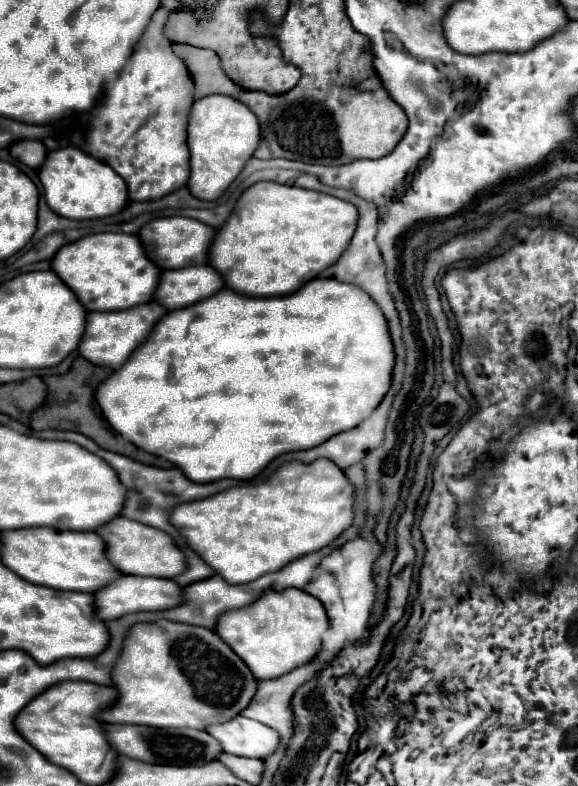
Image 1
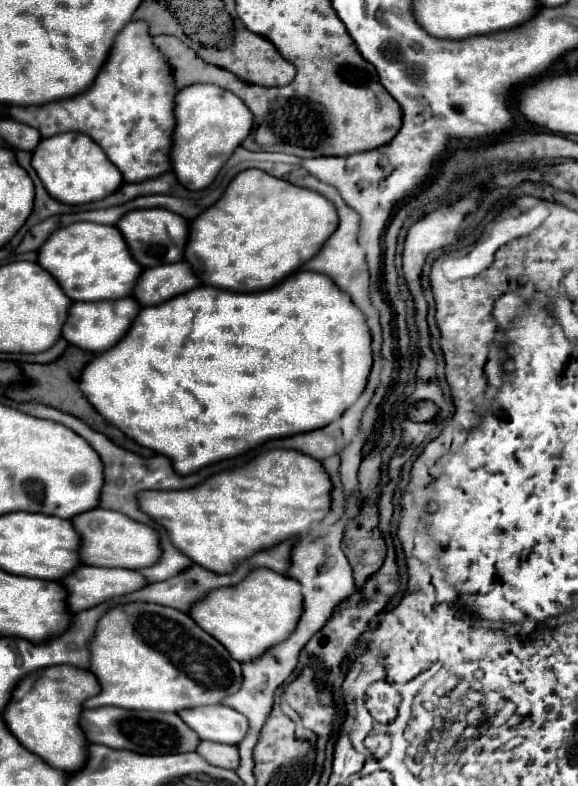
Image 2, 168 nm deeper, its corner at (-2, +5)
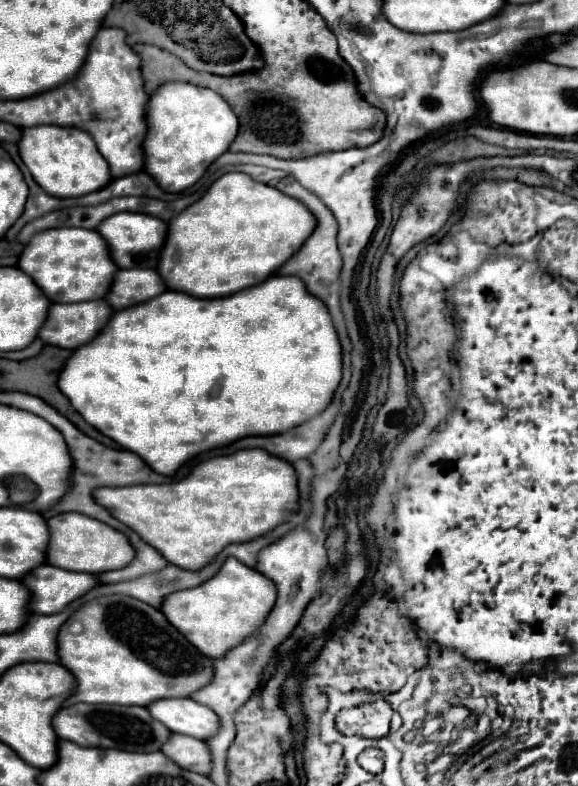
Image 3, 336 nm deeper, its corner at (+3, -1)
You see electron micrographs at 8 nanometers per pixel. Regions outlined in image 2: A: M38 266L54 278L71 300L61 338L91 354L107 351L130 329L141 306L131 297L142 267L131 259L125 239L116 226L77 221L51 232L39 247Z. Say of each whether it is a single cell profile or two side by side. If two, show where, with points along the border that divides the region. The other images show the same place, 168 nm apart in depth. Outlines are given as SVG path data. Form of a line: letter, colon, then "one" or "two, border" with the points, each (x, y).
A: two, border (130, 296), (102, 299), (100, 301), (71, 302)

